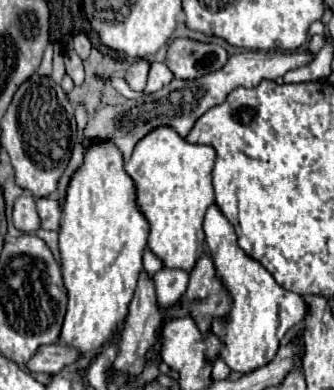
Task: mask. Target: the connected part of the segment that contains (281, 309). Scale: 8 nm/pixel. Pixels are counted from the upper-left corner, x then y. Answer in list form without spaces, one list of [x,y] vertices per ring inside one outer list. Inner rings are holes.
[[[209,206],[203,222],[207,252],[213,258],[215,276],[231,296],[231,310],[223,318],[215,318],[211,322],[211,332],[223,342],[219,350],[219,358],[239,374],[249,374],[265,364],[269,364],[281,340],[285,340],[287,332],[295,328],[307,316],[307,304],[303,296],[295,292],[287,292],[281,288],[275,278],[253,258],[249,258],[239,246],[237,236],[231,222],[217,210],[217,206]]]

